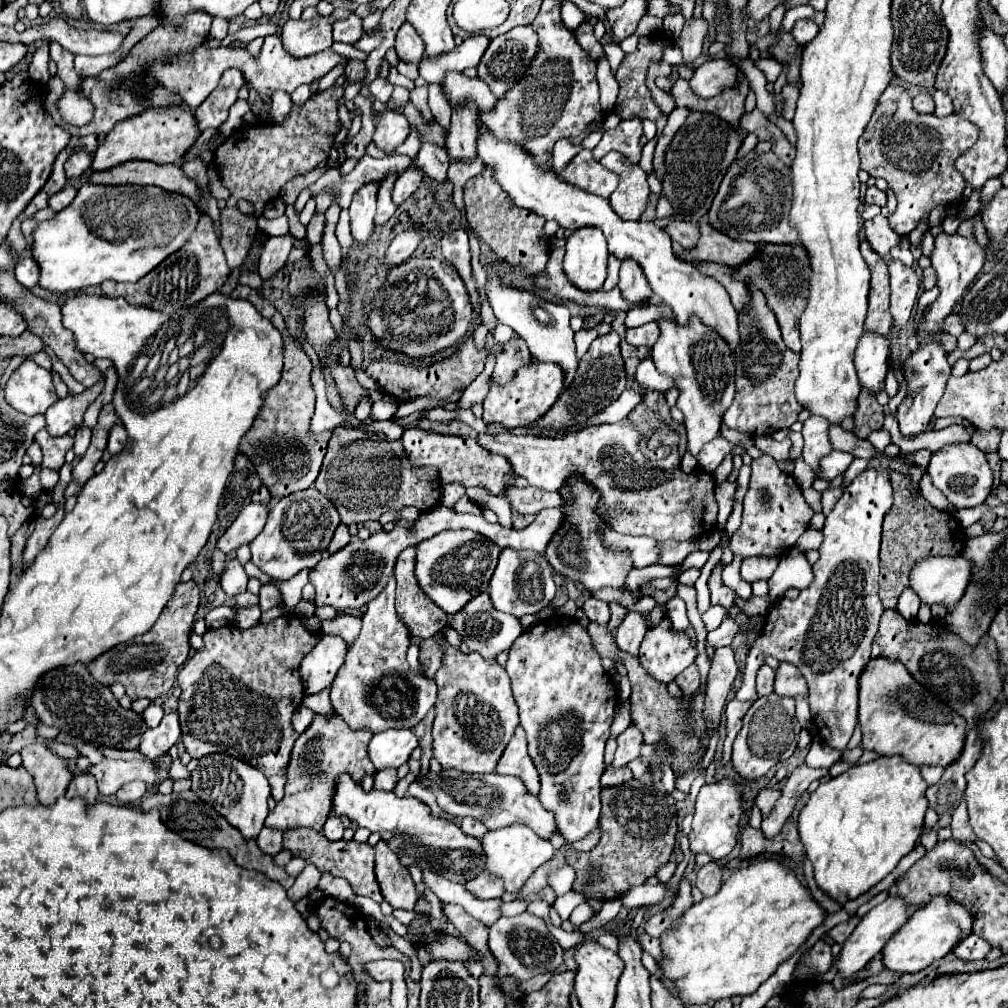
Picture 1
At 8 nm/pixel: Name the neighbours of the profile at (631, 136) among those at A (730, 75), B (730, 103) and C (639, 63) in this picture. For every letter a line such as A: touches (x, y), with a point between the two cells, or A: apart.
A: apart
B: apart
C: touches (632, 118)

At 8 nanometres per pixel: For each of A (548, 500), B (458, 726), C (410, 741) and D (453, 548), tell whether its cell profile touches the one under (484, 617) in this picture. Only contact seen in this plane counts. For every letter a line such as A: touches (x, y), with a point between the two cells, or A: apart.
A: apart
B: touches (481, 654)
C: apart
D: touches (469, 600)

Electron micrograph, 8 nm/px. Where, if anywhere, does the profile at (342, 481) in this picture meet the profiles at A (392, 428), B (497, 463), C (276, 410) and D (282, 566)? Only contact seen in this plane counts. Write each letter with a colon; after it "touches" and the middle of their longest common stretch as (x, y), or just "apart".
A: touches (379, 432)
B: touches (420, 465)
C: touches (324, 458)
D: touches (330, 501)

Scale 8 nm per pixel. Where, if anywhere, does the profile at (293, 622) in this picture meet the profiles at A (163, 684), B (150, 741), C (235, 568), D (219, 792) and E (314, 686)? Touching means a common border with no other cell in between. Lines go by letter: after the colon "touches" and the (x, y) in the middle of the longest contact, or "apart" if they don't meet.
A: touches (179, 669)
B: touches (179, 724)
C: apart
D: touches (243, 762)
E: touches (301, 661)

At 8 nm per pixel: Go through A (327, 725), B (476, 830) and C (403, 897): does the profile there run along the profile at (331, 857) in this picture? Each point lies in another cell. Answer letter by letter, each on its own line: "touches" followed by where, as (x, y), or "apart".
A: touches (303, 827)
B: apart
C: touches (375, 875)

